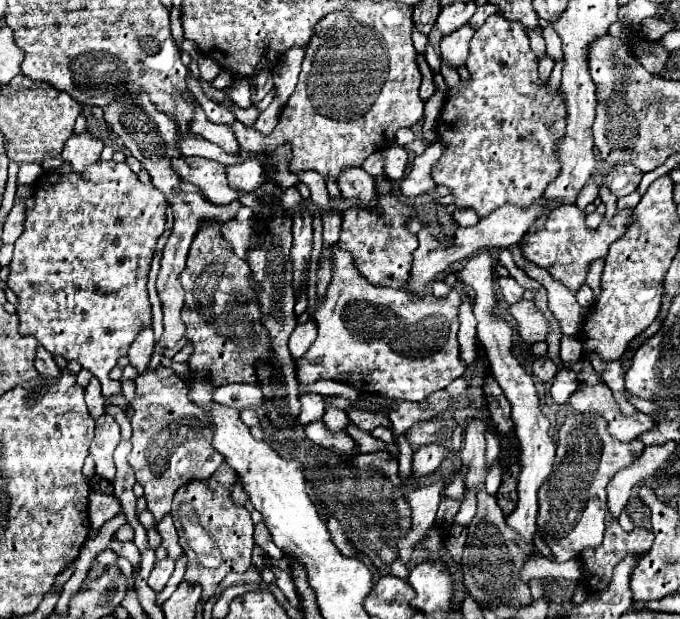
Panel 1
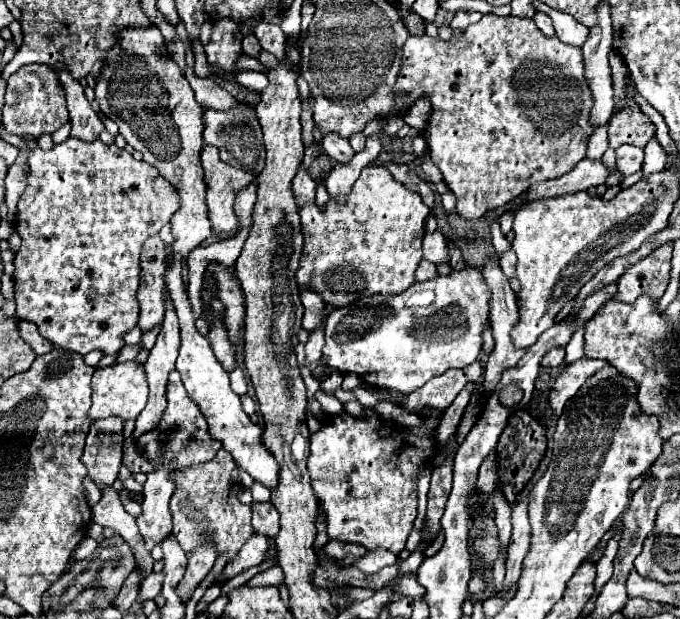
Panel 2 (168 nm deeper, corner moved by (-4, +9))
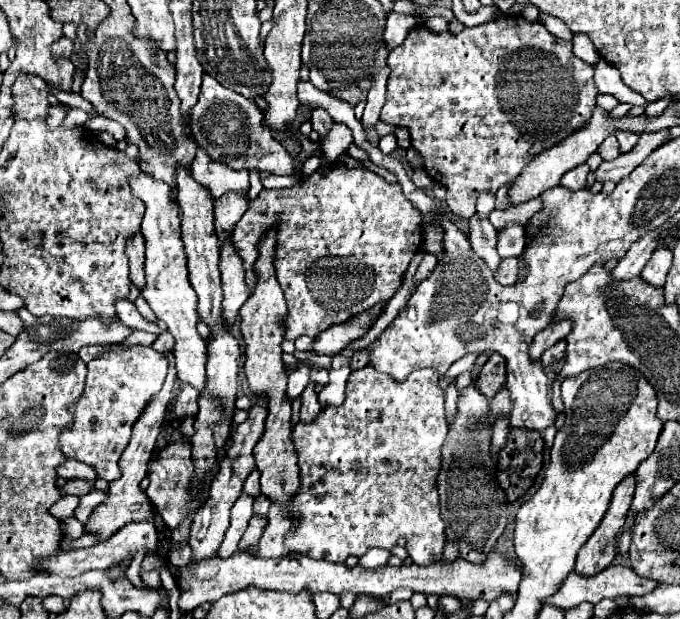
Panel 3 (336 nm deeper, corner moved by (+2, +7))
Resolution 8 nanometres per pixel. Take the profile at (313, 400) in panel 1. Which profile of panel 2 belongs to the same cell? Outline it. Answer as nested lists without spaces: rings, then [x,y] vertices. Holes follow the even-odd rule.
[[[333,371],[333,373],[331,373],[331,375],[321,383],[321,389],[323,389],[323,391],[327,391],[329,395],[333,395],[333,393],[335,393],[335,389],[343,383],[343,377],[345,377],[345,375],[343,375],[341,371]]]

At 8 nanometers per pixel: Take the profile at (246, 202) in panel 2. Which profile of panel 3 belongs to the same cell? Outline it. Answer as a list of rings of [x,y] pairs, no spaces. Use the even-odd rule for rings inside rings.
[[[197,149],[197,157],[191,165],[191,175],[195,181],[205,185],[215,199],[229,191],[237,193],[247,193],[249,191],[249,171],[233,171],[227,169],[225,165],[213,163],[203,149]]]

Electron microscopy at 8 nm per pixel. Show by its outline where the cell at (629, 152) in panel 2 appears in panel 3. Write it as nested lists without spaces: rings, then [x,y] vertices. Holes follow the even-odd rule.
[[[609,135],[609,137],[599,145],[597,153],[599,153],[603,159],[607,159],[607,161],[617,159],[617,157],[621,155],[621,151],[619,151],[619,143],[617,143],[617,137],[615,137],[615,135]]]

